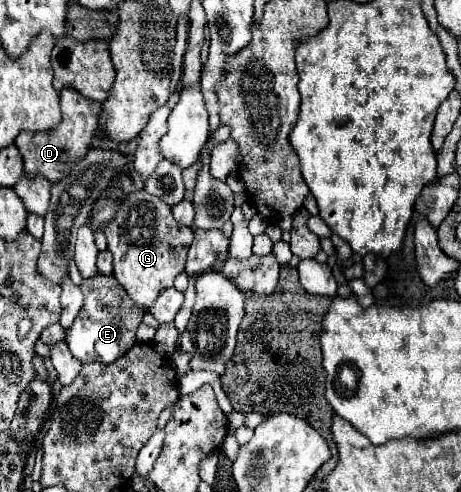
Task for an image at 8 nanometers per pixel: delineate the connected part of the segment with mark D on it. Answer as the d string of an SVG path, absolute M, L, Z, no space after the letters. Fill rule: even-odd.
M64 88L60 92L60 106L62 106L62 122L58 128L48 132L22 132L16 138L16 148L20 150L24 158L24 170L28 178L44 176L50 182L60 182L60 178L68 176L68 170L88 154L92 140L96 138L98 128L98 116L100 116L100 104L86 100L82 94L78 94L72 88Z

